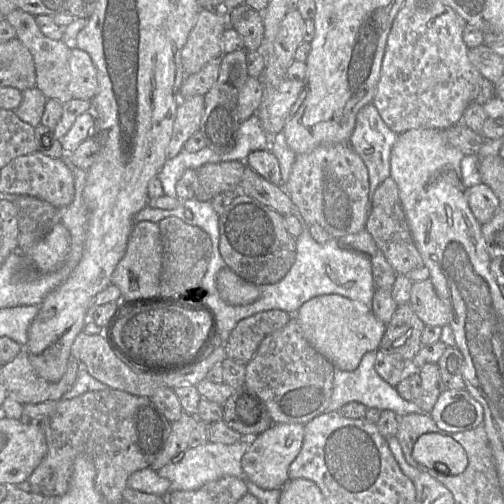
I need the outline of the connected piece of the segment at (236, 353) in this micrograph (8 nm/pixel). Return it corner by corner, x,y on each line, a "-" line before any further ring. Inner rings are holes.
273,309
240,320
224,344
226,356
246,365
254,357
261,341
283,328
289,322
290,315
286,311

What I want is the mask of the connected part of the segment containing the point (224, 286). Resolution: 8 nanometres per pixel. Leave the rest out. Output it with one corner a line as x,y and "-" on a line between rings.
228,267
218,272
216,287
222,300
233,306
252,304
260,296
257,285
245,281

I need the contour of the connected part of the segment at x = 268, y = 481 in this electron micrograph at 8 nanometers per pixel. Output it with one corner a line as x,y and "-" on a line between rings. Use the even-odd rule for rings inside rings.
299,423
273,424
250,439
250,446
241,459
248,479
263,490
281,489
289,480
289,466
299,454
304,439
304,425

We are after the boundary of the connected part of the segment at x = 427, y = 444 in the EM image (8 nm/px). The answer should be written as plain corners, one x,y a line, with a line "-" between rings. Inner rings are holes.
435,432
421,435
412,455
418,463
442,474
459,475
468,465
464,448
453,438

